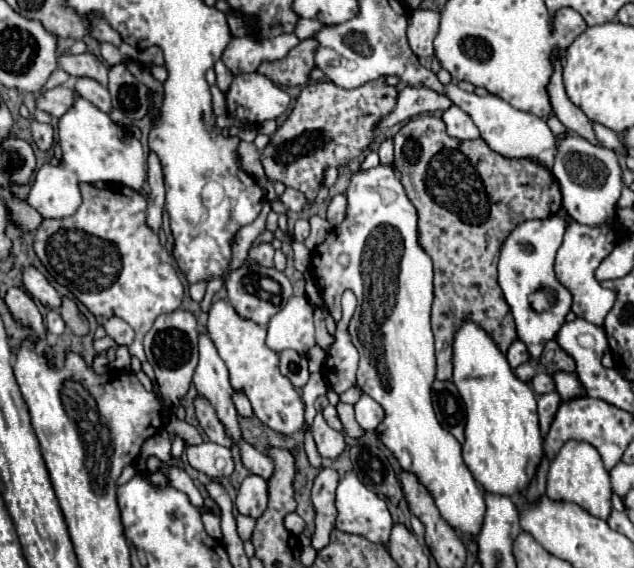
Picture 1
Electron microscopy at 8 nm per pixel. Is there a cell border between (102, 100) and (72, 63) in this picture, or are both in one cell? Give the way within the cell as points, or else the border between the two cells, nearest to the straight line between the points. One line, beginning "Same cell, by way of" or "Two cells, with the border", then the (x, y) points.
Two cells, with the border (73, 80), (79, 79), (80, 77), (93, 78), (93, 80), (97, 80), (99, 84), (108, 87)

